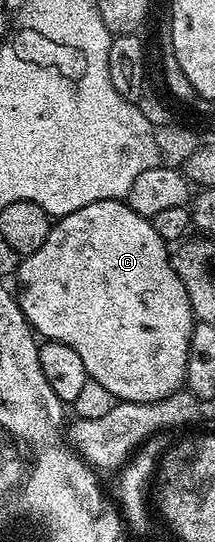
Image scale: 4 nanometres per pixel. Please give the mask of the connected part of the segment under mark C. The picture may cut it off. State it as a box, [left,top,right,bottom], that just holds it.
[16,200,194,403]

